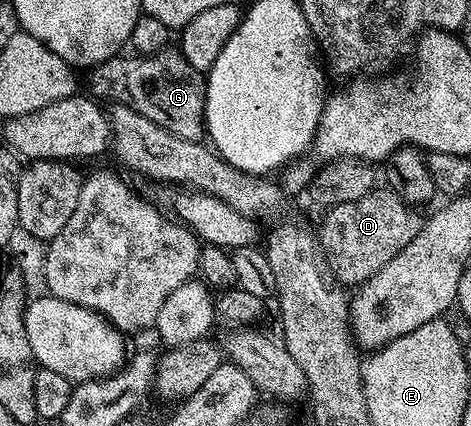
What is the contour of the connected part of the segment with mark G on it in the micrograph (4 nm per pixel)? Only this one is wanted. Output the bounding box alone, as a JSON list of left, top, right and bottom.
[87,48,206,141]

